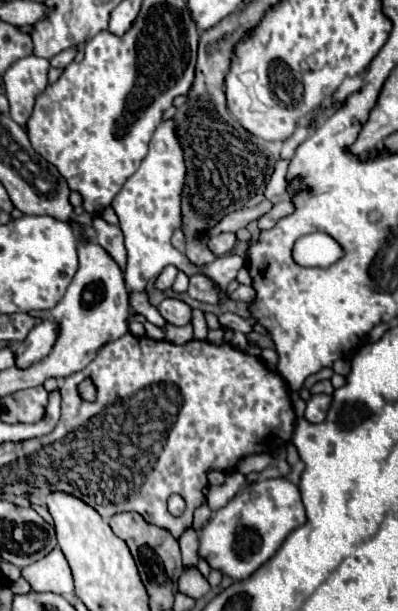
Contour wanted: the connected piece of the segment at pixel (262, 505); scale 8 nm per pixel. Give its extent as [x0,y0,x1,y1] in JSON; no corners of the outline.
[200,479,306,579]

